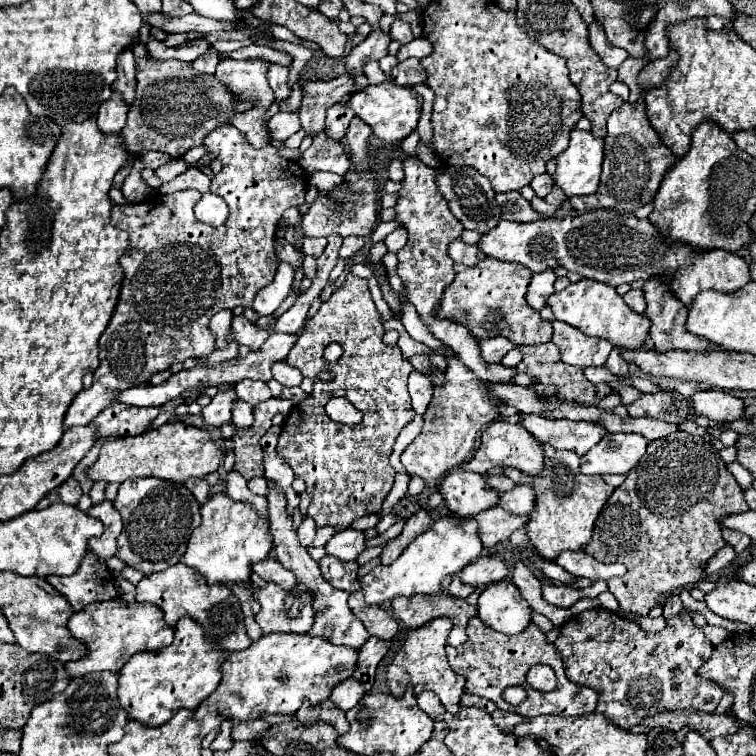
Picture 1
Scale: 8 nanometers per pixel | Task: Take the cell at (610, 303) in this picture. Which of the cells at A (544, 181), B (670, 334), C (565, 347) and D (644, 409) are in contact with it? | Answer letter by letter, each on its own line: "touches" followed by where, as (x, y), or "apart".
A: apart
B: touches (650, 324)
C: touches (585, 333)
D: apart

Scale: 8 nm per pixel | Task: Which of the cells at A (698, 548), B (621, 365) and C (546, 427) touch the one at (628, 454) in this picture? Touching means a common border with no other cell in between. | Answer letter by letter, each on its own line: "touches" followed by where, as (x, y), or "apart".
A: touches (639, 459)
B: apart
C: touches (595, 444)

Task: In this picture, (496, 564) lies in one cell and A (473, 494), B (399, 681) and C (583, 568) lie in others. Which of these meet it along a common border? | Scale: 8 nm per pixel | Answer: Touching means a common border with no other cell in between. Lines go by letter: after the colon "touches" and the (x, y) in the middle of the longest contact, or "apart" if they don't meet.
A: apart
B: apart
C: apart

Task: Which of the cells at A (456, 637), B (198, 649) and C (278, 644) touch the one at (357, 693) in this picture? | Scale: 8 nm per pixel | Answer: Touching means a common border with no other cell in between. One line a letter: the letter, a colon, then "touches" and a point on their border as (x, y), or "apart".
A: apart
B: apart
C: touches (337, 684)

